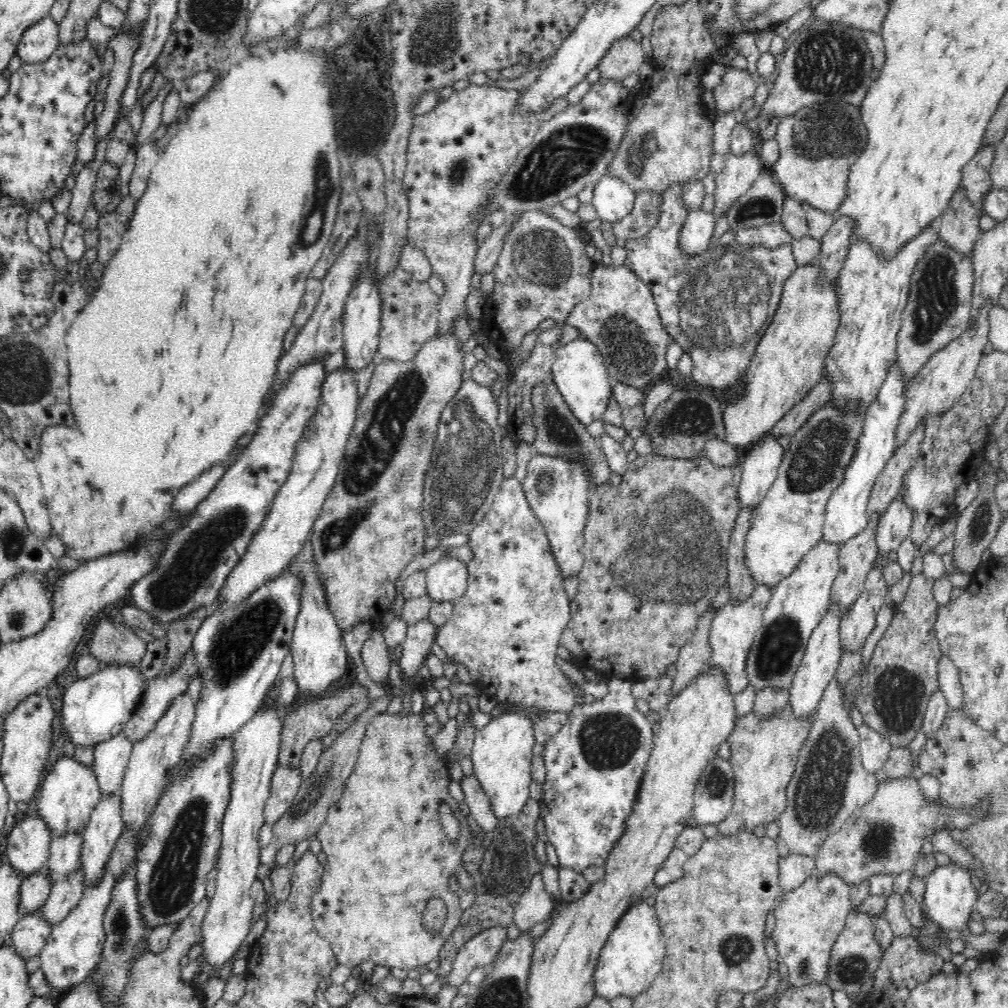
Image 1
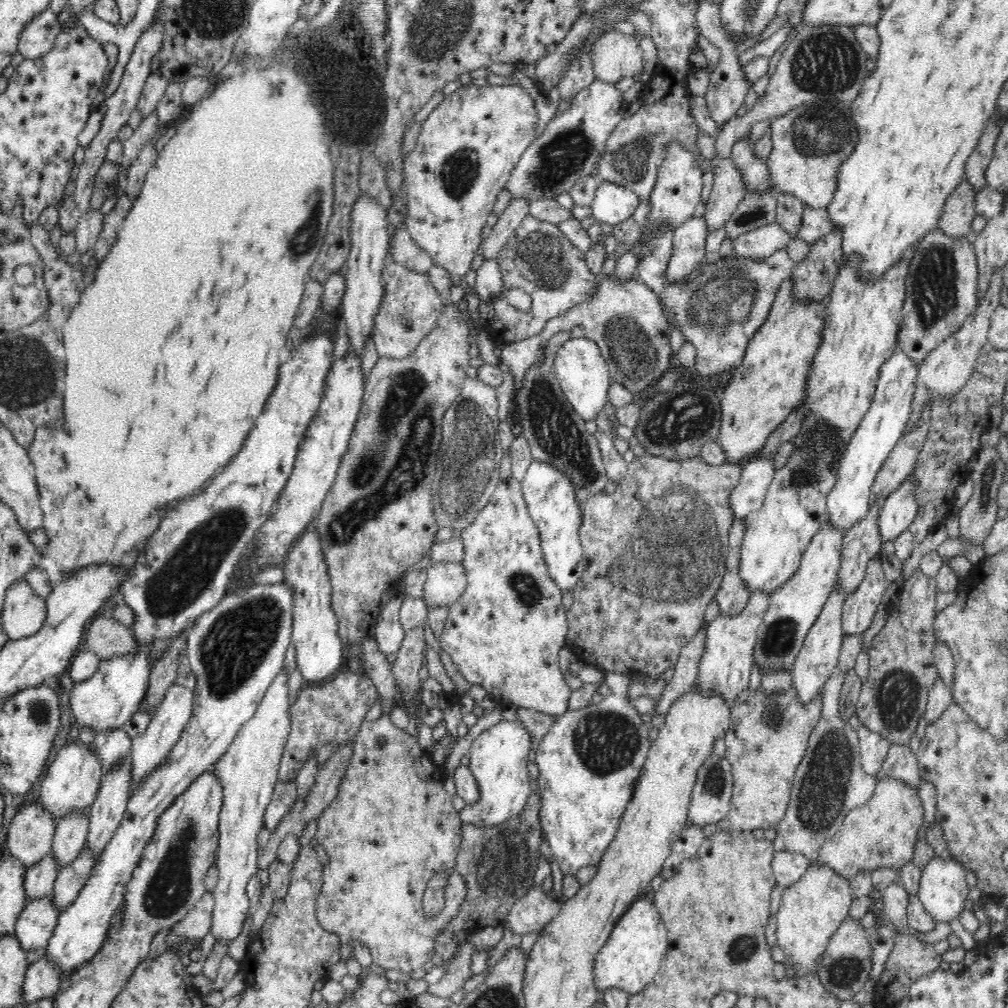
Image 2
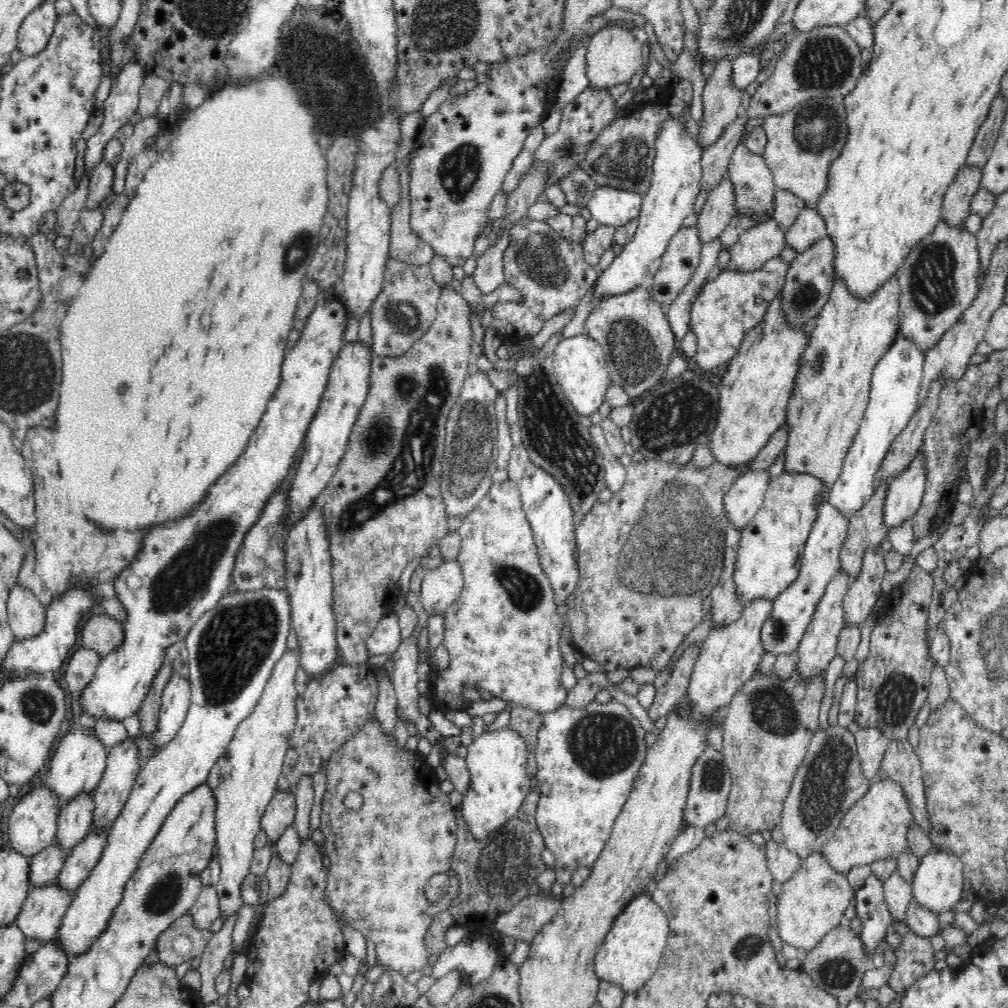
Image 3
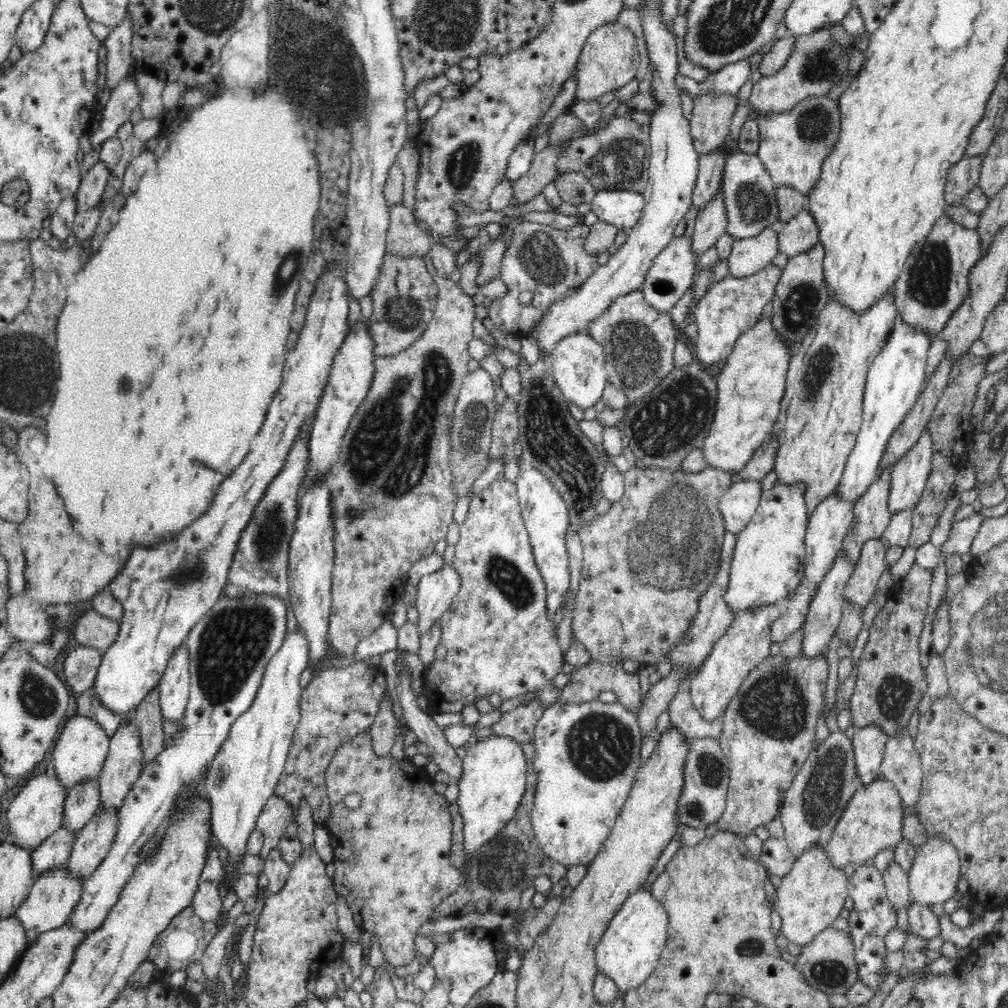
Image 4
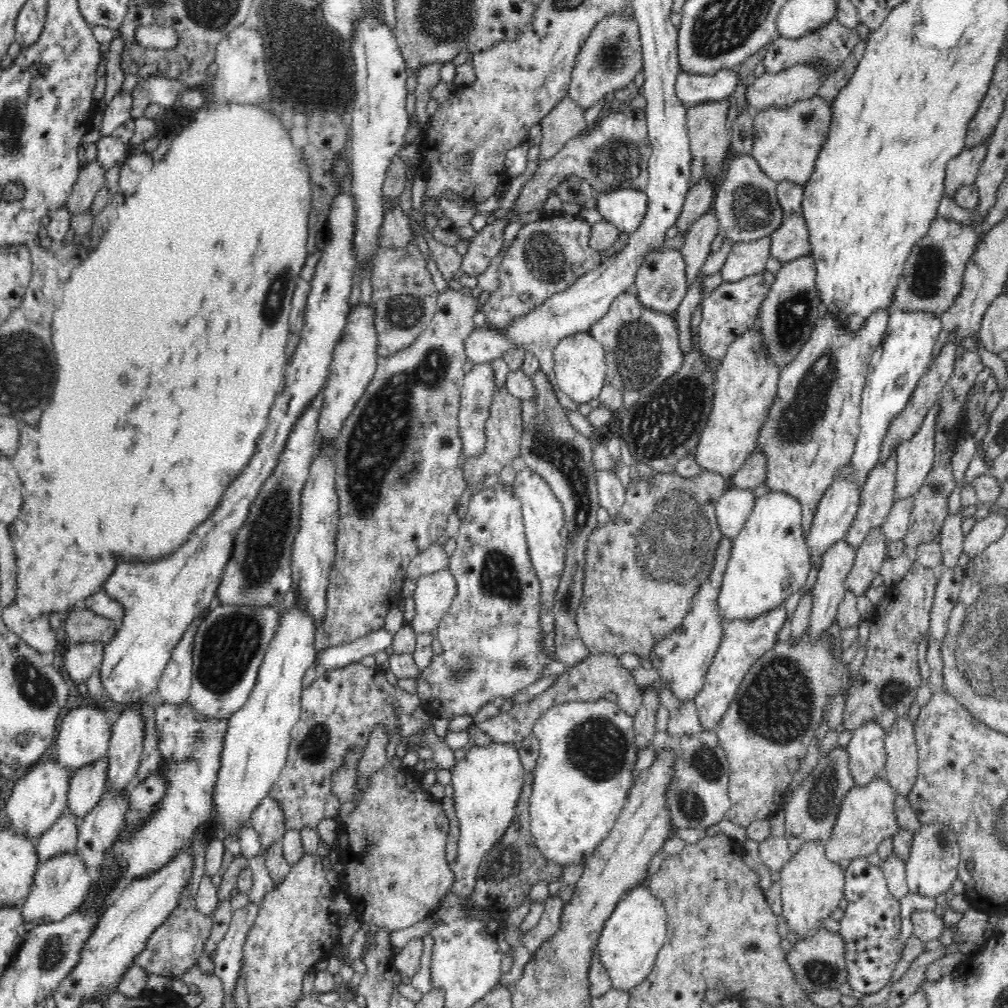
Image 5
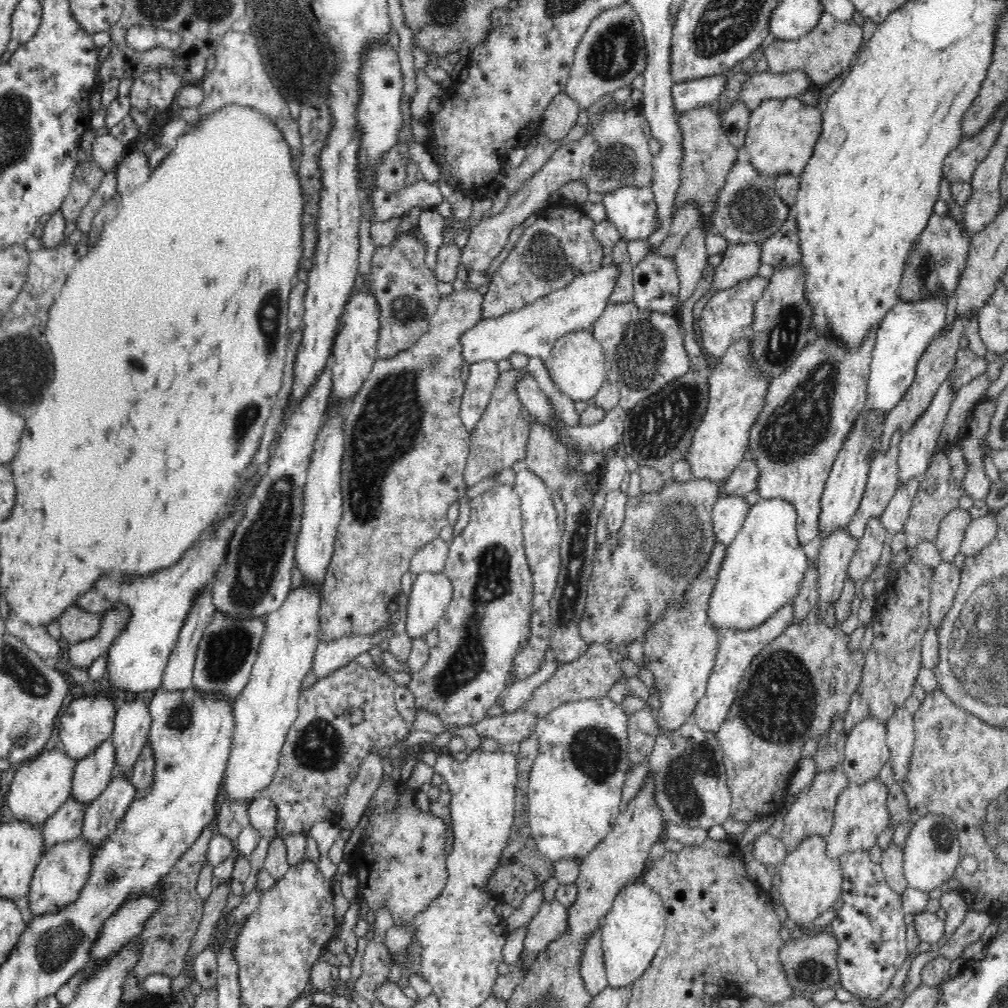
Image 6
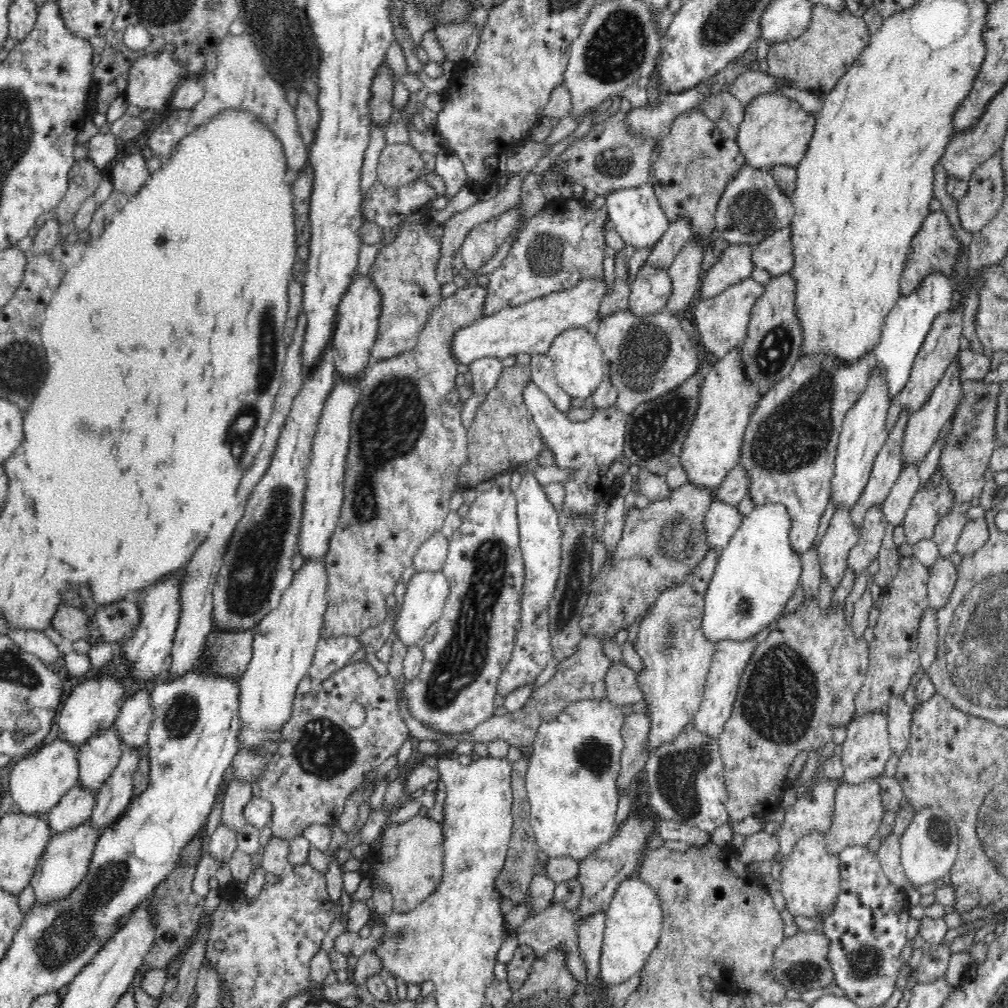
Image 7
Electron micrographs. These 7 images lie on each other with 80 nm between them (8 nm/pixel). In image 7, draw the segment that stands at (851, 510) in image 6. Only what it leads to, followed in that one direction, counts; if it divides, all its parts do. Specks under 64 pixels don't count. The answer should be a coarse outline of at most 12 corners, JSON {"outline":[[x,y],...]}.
{"outline":[[884,371],[844,416],[829,496],[852,506],[889,436]]}

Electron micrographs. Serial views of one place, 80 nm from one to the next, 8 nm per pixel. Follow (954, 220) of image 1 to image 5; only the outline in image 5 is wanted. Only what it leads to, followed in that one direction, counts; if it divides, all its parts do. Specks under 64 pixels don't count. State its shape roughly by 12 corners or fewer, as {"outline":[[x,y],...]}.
{"outline":[[989,138],[948,161],[945,196],[974,185]]}

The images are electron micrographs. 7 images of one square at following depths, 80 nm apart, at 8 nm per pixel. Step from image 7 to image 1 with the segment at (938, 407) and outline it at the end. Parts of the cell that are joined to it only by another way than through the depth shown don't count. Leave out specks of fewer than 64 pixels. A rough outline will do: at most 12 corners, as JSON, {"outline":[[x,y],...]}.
{"outline":[[896,496],[879,516],[878,560],[888,560],[911,534],[913,514]]}

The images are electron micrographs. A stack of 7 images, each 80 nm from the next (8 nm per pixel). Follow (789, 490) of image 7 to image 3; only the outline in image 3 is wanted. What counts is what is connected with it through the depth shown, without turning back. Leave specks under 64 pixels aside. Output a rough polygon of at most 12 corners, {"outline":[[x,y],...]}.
{"outline":[[898,275],[861,300],[836,279],[784,426],[788,473],[840,476],[876,364]]}

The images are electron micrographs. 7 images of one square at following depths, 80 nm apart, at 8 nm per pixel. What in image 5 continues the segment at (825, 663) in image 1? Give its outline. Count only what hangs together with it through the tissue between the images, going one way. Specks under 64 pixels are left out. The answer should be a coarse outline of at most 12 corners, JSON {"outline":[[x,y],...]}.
{"outline":[[856,548],[822,554],[808,626],[816,642],[837,620]]}

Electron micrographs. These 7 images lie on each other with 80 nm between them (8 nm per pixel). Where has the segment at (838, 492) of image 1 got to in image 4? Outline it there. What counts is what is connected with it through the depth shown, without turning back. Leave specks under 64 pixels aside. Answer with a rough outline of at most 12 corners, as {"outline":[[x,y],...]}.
{"outline":[[897,316],[864,386],[836,497],[868,492],[925,384],[928,331]]}

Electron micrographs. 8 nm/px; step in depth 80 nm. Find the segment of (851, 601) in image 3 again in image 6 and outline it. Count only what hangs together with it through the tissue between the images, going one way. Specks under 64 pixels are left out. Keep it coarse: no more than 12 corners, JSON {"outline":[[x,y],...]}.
{"outline":[[870,518],[847,568],[860,582],[880,565],[886,540],[880,518]]}

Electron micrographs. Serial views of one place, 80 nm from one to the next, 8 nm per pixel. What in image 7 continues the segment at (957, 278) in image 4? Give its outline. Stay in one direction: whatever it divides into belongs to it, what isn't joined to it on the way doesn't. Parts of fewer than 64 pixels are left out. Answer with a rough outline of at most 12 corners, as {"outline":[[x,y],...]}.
{"outline":[[941,210],[912,238],[899,284],[914,293],[934,270],[950,279],[960,241]]}

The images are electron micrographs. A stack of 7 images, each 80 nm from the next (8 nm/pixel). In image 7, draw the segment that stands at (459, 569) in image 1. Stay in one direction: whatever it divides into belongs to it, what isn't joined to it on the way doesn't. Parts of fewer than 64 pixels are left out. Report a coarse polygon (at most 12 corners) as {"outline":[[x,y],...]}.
{"outline":[[442,571],[414,574],[397,612],[396,639],[421,645],[440,618],[450,583]]}

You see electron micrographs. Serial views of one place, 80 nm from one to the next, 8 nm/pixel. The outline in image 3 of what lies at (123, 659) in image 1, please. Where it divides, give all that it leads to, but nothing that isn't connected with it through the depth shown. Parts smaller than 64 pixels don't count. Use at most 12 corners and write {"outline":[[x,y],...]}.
{"outline":[[98,611],[83,624],[82,647],[104,657],[124,642],[120,621]]}

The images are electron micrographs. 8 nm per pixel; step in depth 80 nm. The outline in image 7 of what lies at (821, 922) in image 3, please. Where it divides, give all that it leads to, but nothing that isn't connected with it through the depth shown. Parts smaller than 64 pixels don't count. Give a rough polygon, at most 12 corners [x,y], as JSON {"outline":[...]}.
{"outline":[[812,830],[778,880],[786,917],[820,917],[840,894],[840,865]]}

